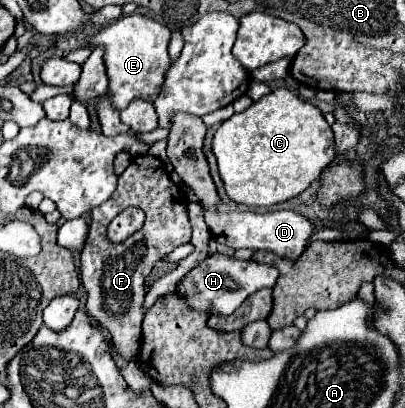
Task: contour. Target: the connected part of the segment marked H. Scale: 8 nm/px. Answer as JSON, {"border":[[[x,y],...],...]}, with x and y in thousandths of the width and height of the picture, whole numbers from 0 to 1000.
{"border":[[[548,620],[509,630],[494,650],[469,659],[435,699],[435,718],[464,743],[469,757],[519,762],[528,772],[568,772],[578,767],[607,728],[652,703],[677,703],[686,684],[686,664],[672,650],[647,650],[632,640],[593,640],[583,630],[563,630]]]}

